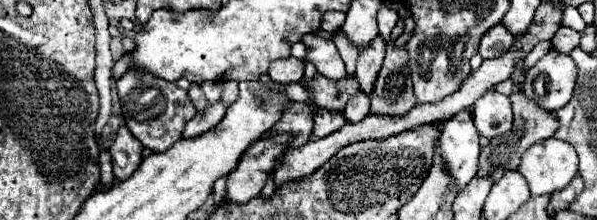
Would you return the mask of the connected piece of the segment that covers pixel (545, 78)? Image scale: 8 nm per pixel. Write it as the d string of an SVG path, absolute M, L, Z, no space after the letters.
M551 50L527 72L523 92L529 100L539 104L539 108L553 112L571 100L575 78L577 66L571 56Z

